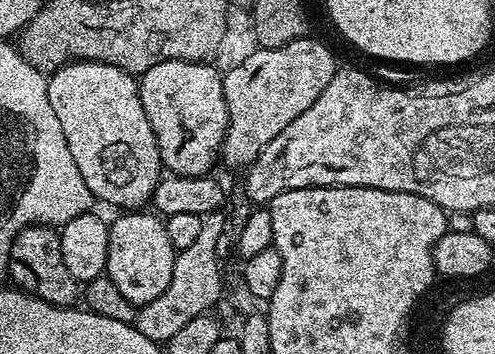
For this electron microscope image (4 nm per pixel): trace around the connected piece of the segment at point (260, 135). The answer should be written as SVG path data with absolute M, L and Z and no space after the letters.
M303 38L279 48L259 46L240 66L225 72L222 78L224 102L228 106L228 126L222 139L221 163L245 169L288 122L296 122L332 82L336 71L334 56L326 44Z

